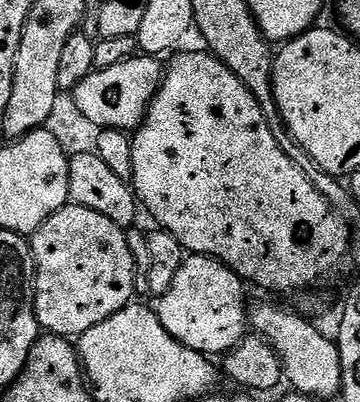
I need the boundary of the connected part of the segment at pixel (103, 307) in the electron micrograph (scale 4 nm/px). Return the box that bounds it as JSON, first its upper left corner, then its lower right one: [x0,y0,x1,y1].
[31,203,136,339]

